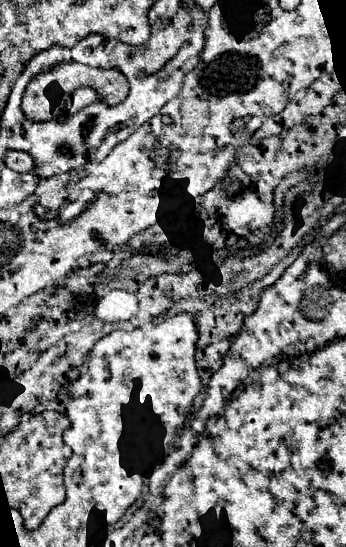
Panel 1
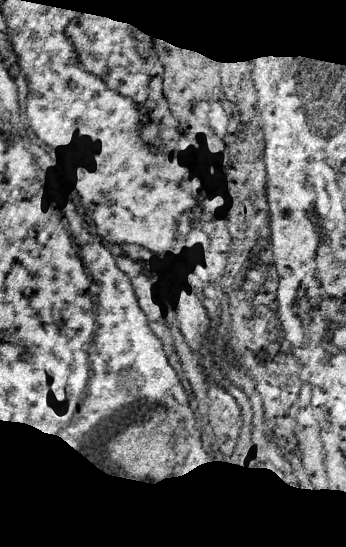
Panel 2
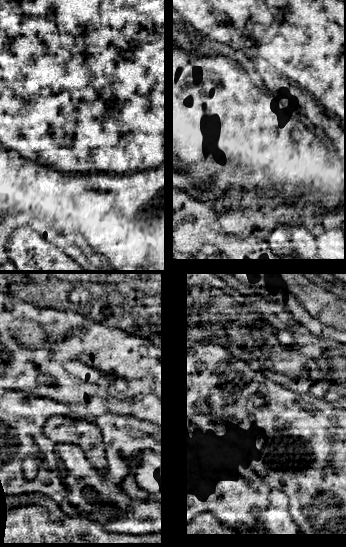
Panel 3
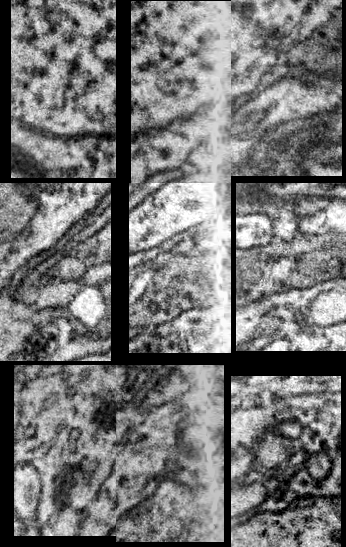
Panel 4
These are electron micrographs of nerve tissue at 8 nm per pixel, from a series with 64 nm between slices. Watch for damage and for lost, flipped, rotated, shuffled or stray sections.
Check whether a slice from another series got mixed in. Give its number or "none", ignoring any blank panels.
none

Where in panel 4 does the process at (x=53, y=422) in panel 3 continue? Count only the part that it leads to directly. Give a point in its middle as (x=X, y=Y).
(x=290, y=430)

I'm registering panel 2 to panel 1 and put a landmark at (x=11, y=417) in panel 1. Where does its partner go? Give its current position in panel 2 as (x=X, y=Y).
(x=165, y=54)

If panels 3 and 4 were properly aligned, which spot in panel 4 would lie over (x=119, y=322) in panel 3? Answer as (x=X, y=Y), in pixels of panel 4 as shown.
(x=242, y=297)

